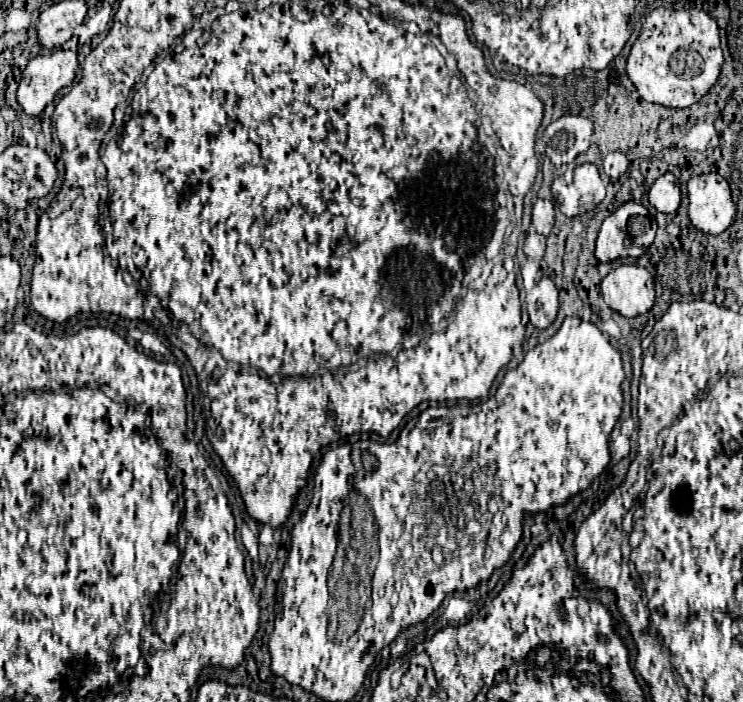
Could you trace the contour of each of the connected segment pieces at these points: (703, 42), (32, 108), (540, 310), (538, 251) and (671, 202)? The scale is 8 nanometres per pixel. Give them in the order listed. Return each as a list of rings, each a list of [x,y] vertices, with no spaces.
[[[658,6],[646,16],[642,32],[632,44],[626,72],[646,102],[688,108],[716,84],[722,62],[724,56],[714,18],[698,8],[674,10]]]
[[[56,50],[48,56],[36,56],[22,72],[16,90],[18,104],[30,116],[38,116],[62,90],[72,84],[78,70],[76,52]]]
[[[542,278],[528,294],[526,308],[536,328],[548,328],[558,314],[558,288],[550,278]]]
[[[534,230],[526,236],[524,242],[524,254],[532,260],[542,260],[544,256],[544,248],[546,248],[546,238],[542,234],[536,234]]]
[[[666,172],[662,174],[650,188],[648,192],[648,200],[650,204],[658,210],[658,212],[664,212],[664,214],[670,214],[670,212],[676,212],[678,206],[680,206],[680,184],[676,180],[674,174]]]

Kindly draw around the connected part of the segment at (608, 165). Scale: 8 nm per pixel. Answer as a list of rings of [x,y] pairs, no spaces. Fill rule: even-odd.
[[[610,152],[606,158],[604,158],[604,164],[602,164],[604,172],[610,176],[610,178],[618,178],[626,172],[628,168],[628,158],[622,154],[622,152]]]

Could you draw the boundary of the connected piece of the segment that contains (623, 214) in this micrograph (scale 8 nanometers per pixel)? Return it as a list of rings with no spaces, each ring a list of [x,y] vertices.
[[[626,202],[602,222],[602,228],[596,240],[596,258],[600,262],[612,262],[616,258],[626,258],[626,256],[640,258],[654,242],[654,236],[656,236],[656,228],[650,212],[638,202]]]

